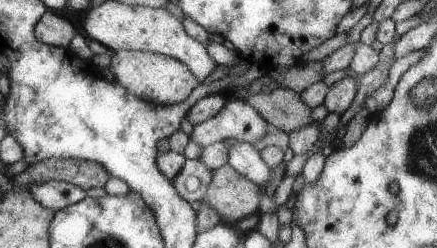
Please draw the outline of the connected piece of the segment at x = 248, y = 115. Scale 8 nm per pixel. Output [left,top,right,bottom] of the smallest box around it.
[189,96,272,147]

